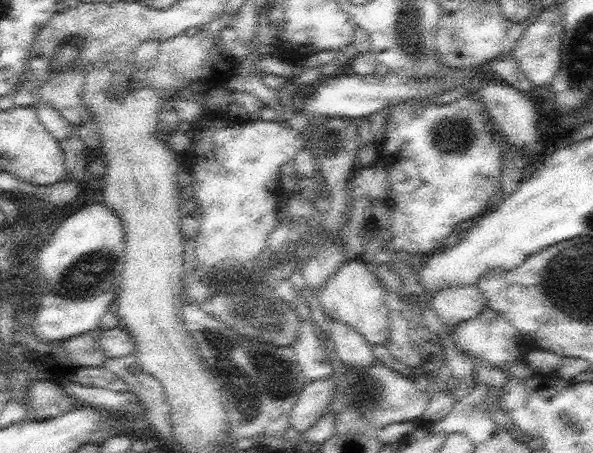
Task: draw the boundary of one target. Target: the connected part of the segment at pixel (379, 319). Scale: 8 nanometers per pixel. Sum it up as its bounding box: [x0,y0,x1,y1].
[316,258,390,346]

